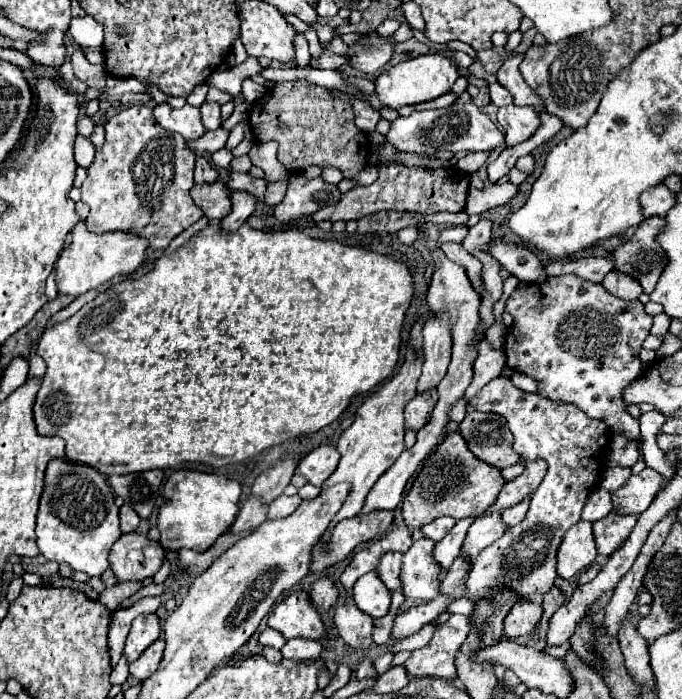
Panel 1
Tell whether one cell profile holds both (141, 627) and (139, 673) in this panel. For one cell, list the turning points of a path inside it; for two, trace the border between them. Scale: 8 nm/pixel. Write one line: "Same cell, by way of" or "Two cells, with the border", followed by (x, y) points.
Two cells, with the border (130, 662), (137, 660), (142, 655), (142, 652), (145, 652), (146, 648), (150, 647), (150, 644), (153, 644), (159, 637), (162, 636)

